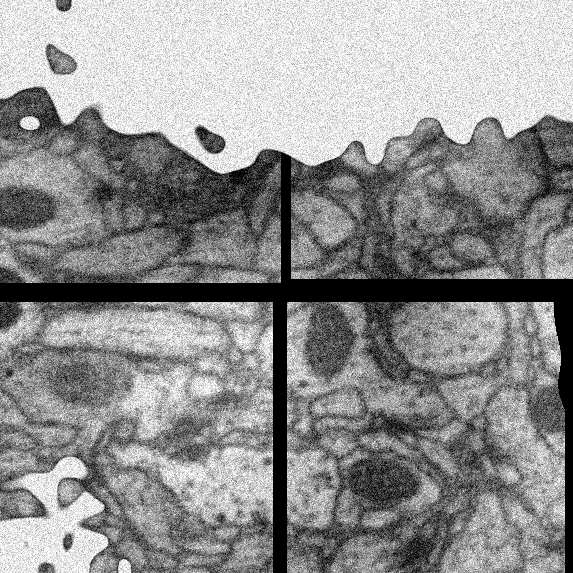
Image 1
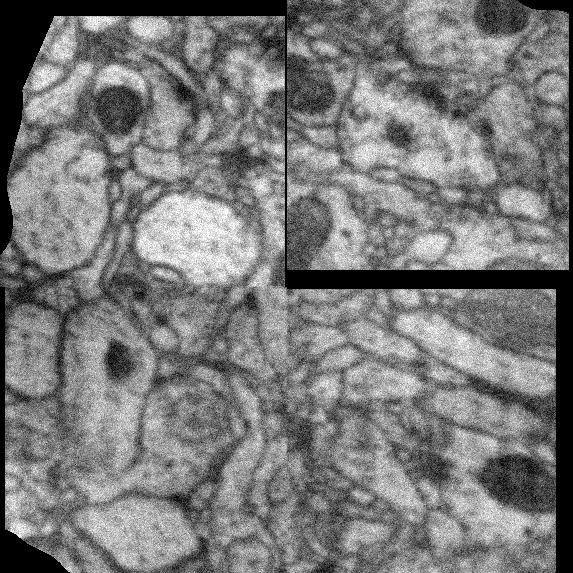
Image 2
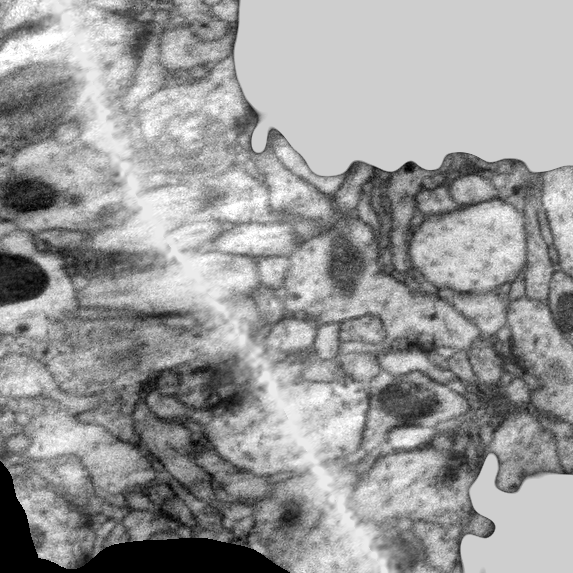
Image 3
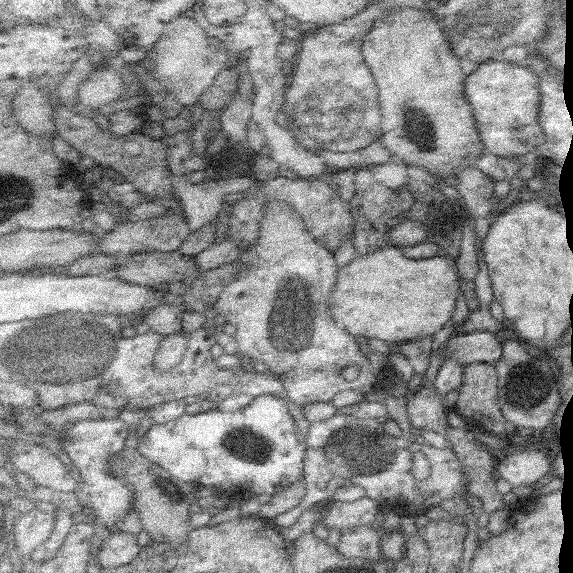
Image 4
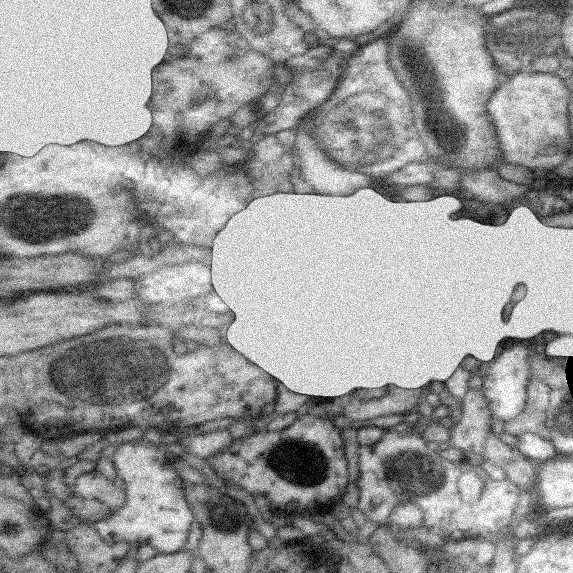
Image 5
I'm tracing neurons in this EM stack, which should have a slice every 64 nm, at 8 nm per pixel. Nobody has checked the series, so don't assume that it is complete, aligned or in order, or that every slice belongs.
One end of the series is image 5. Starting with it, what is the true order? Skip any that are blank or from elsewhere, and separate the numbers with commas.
5, 4, 2, 1, 3

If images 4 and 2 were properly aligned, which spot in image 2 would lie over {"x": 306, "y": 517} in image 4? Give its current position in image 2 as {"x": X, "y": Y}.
{"x": 371, "y": 42}

